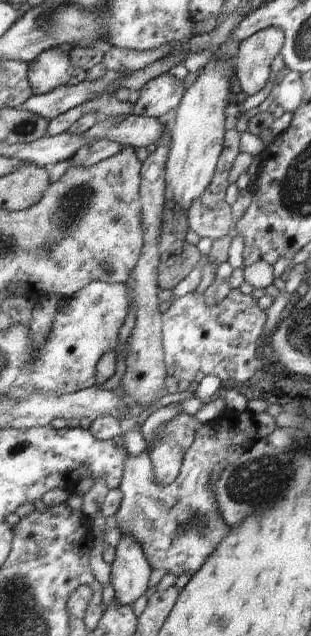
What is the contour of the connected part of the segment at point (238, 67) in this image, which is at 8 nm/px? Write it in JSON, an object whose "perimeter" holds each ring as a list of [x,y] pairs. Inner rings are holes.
{"perimeter":[[[271,26],[255,32],[237,46],[231,66],[243,96],[257,96],[269,84],[271,62],[277,54],[281,54],[283,42],[285,34]]]}

